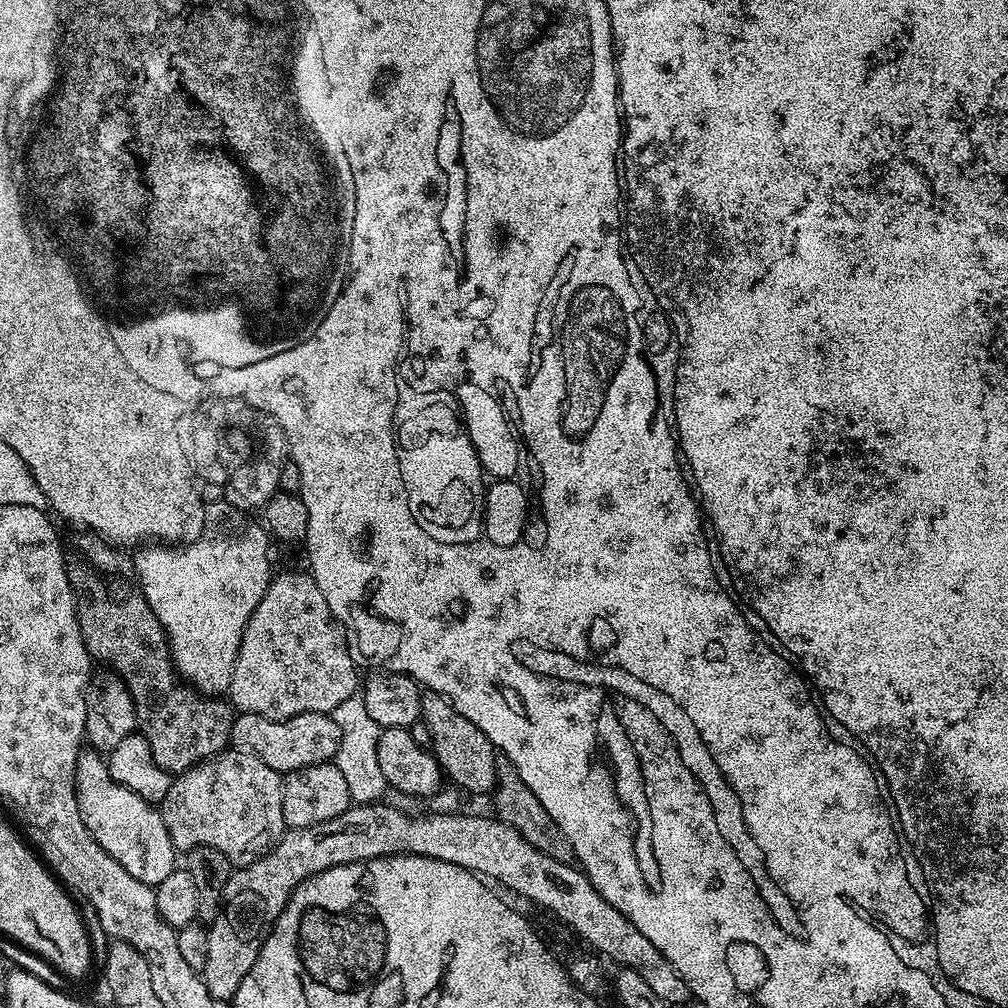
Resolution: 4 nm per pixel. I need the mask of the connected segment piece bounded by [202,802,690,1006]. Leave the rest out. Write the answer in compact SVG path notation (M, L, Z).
M384 803L357 804L338 814L338 818L330 818L330 822L285 831L265 856L233 871L230 882L226 882L220 910L208 928L206 966L202 975L206 990L210 990L215 1000L231 1001L238 986L242 986L242 978L250 974L250 966L254 966L272 925L302 881L327 868L350 862L411 854L454 862L454 866L462 866L467 872L505 884L510 891L533 900L540 908L549 908L590 947L597 948L601 957L609 956L616 966L642 974L650 990L654 990L654 994L658 994L658 998L665 1000L669 1006L687 1005L690 999L688 983L676 973L674 966L670 966L658 946L654 946L654 942L650 942L650 938L634 926L634 922L614 910L614 906L610 906L610 902L594 890L579 867L550 858L550 854L526 842L518 830L491 815L460 816L433 811L432 816L407 816Z

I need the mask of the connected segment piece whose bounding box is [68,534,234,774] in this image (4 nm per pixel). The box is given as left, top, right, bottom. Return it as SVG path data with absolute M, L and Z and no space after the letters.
M80 534L76 540L76 552L80 555L80 561L69 567L68 581L72 593L76 595L76 617L80 619L88 655L99 663L101 660L109 664L116 671L113 673L126 686L134 702L139 735L150 742L150 754L154 754L154 762L158 762L158 766L162 766L166 773L179 774L225 751L230 744L234 709L227 699L199 696L178 683L178 673L172 663L172 653L168 651L162 626L158 618L154 618L154 612L150 610L136 582L133 557L95 534Z

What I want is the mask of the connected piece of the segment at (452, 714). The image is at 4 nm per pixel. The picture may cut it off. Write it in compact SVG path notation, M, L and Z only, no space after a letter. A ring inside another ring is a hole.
M431 690L421 691L420 720L429 727L430 735L434 738L432 755L440 763L440 771L457 784L457 789L465 788L476 796L487 797L496 786L496 762L498 749L474 726L472 718L462 718L456 707L442 694Z

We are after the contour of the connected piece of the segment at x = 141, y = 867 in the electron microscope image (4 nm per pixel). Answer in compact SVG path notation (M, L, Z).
M95 750L81 751L76 763L76 797L78 811L86 824L89 834L130 873L143 884L157 885L177 867L178 850L172 844L170 834L162 822L159 811L134 790L118 786L108 773L108 761Z

